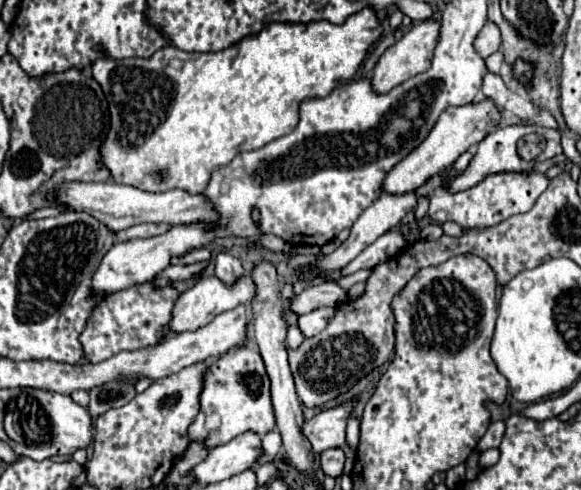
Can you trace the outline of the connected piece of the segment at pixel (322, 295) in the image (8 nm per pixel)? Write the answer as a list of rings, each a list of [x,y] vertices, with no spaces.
[[[322,283],[316,287],[310,285],[302,293],[292,295],[288,305],[296,315],[306,315],[318,307],[338,307],[346,299],[348,293],[342,287],[338,287],[336,283]]]

